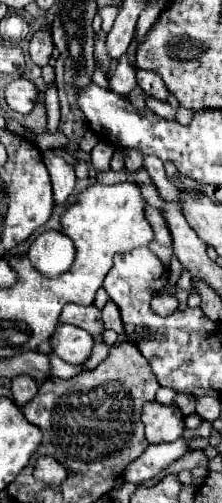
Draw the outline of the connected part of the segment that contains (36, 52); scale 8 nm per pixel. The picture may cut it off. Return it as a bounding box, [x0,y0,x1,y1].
[29,29,55,67]

